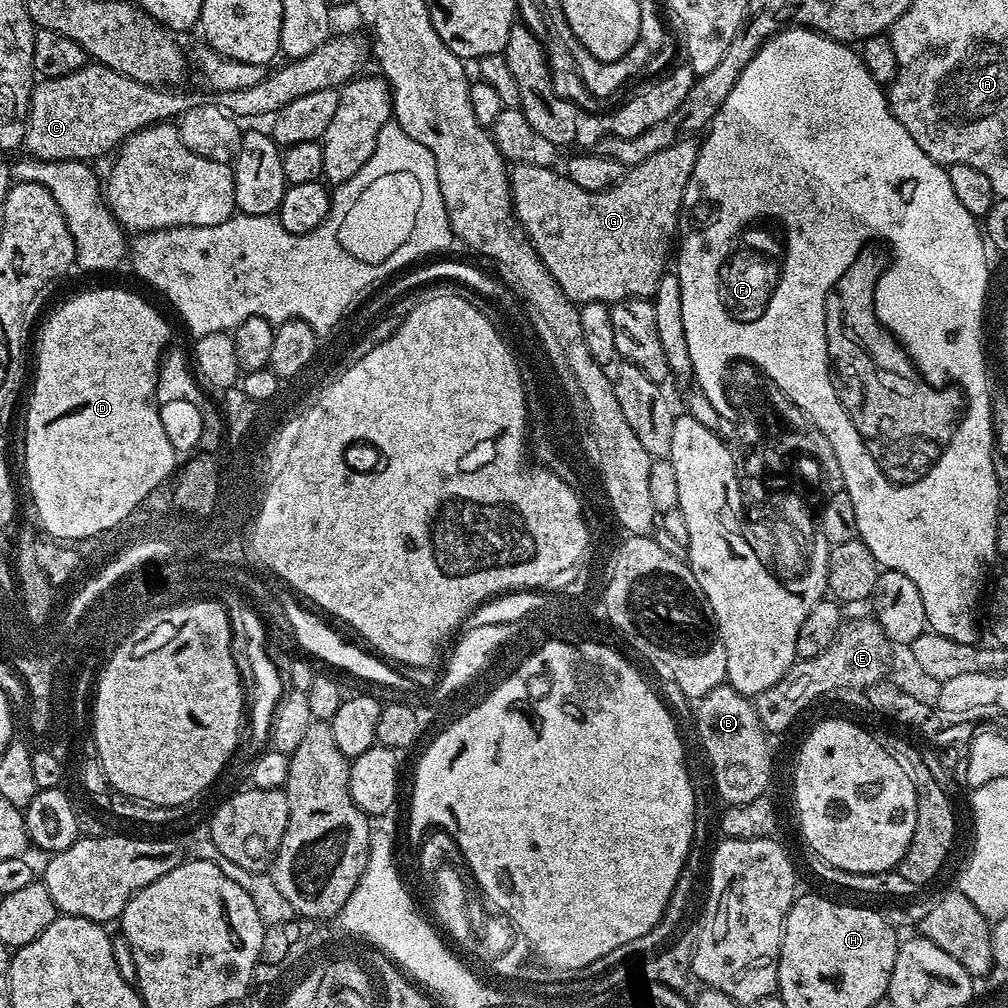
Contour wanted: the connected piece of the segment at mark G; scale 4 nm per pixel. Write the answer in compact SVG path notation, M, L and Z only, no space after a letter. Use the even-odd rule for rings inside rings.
M682 138L666 150L658 150L658 154L646 158L646 162L627 169L617 184L601 192L574 186L567 175L560 173L559 176L555 167L517 163L511 169L512 207L516 210L516 219L532 240L554 282L562 286L573 302L577 305L602 302L611 306L618 300L653 296L666 271L664 263L668 260L668 247L671 244L673 247L678 236L686 186L699 153L700 144L695 139Z

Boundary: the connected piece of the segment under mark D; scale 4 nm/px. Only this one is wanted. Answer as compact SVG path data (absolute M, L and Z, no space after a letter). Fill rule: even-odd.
M96 288L68 300L48 321L40 332L40 353L36 356L36 381L32 384L32 397L28 400L28 421L24 424L24 468L28 471L28 488L40 515L39 527L49 529L58 536L78 536L105 528L111 533L131 511L135 510L158 485L173 475L178 464L178 454L166 438L162 426L160 405L157 399L157 381L161 376L162 357L169 347L168 324L156 308L151 308L140 296L124 288Z

